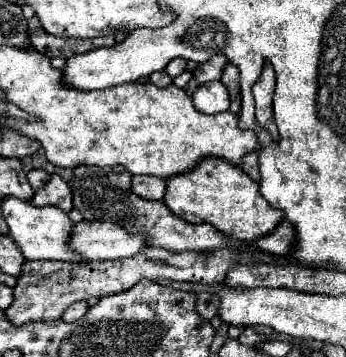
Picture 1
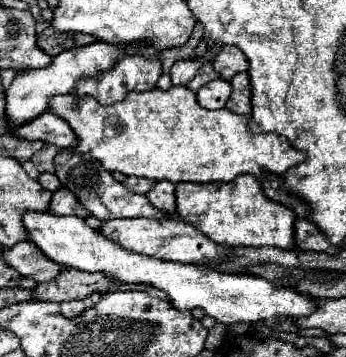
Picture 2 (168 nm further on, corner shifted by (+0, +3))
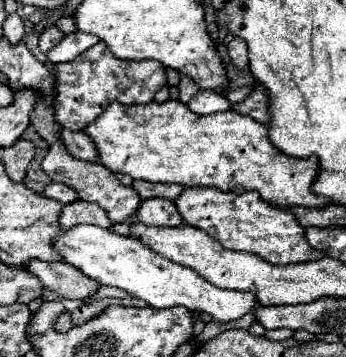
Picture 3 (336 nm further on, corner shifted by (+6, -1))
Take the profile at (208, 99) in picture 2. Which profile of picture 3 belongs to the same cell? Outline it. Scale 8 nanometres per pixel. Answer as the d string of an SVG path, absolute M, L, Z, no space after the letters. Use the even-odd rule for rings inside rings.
M205 89L199 91L187 105L197 115L211 115L211 113L227 111L231 107L231 103L227 101L225 95L221 95L217 91L205 91Z

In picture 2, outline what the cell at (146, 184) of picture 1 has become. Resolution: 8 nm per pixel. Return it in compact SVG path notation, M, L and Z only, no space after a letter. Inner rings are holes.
M159 181L149 193L147 199L151 201L153 207L165 211L167 215L175 215L177 213L177 205L175 205L175 185L167 183L167 181Z

